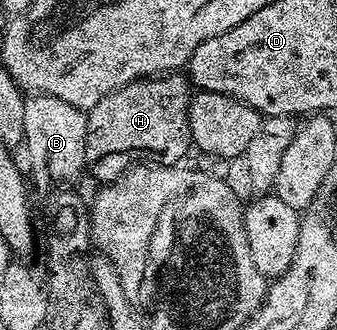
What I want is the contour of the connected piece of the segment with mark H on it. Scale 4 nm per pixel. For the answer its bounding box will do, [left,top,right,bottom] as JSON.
[85,73,191,184]

